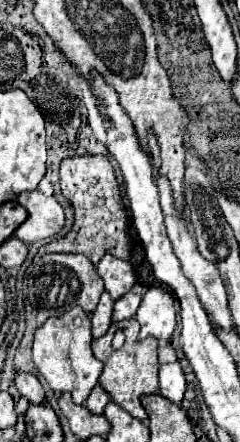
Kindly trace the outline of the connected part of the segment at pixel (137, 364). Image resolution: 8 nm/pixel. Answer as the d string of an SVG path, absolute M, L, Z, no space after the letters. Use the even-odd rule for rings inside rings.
M134 318L112 324L112 328L102 338L92 342L92 350L94 350L94 356L104 364L104 370L100 376L100 386L110 394L112 402L120 404L134 418L146 420L148 416L140 404L140 396L158 392L158 368L160 368L160 364L158 364L158 340L152 336L146 340L138 340L138 330L140 330L140 324ZM116 330L122 330L126 334L126 342L120 350L112 348L112 338L114 338Z

